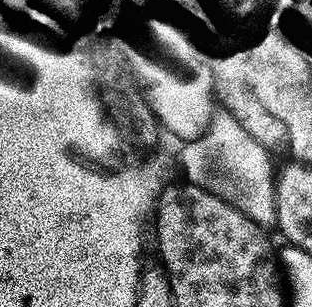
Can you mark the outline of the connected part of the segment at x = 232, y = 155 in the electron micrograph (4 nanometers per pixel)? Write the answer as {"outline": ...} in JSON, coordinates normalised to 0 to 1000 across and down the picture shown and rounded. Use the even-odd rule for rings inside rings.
{"outline":[[[712,352],[699,355],[657,433],[615,459],[583,466],[574,485],[580,485],[574,534],[599,593],[615,580],[667,577],[670,541],[683,528],[702,528],[772,599],[779,645],[760,658],[769,687],[849,749],[872,746],[888,730],[881,645],[888,547],[881,531],[875,534],[878,511],[856,479],[798,440],[744,368]]]}

